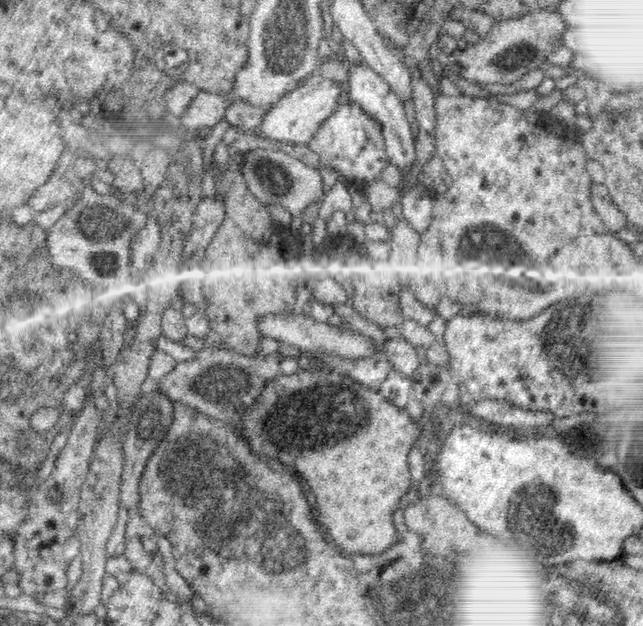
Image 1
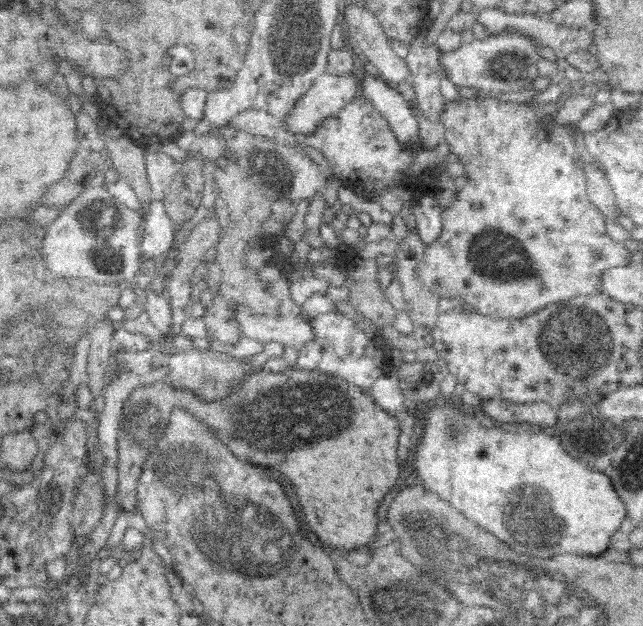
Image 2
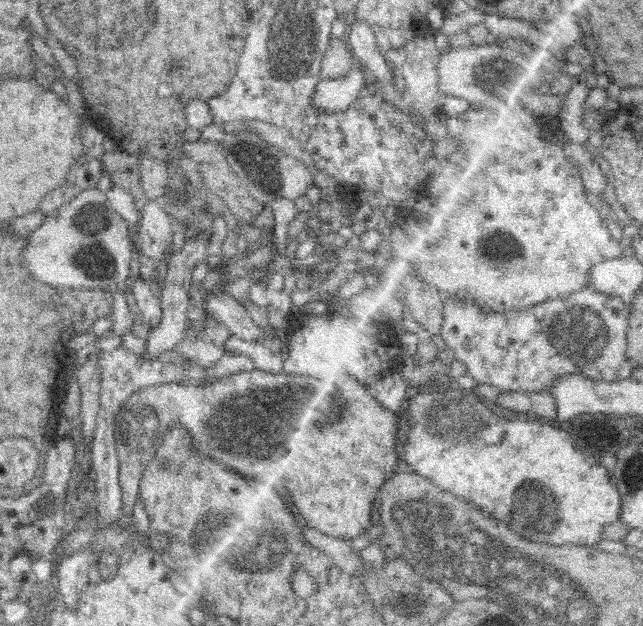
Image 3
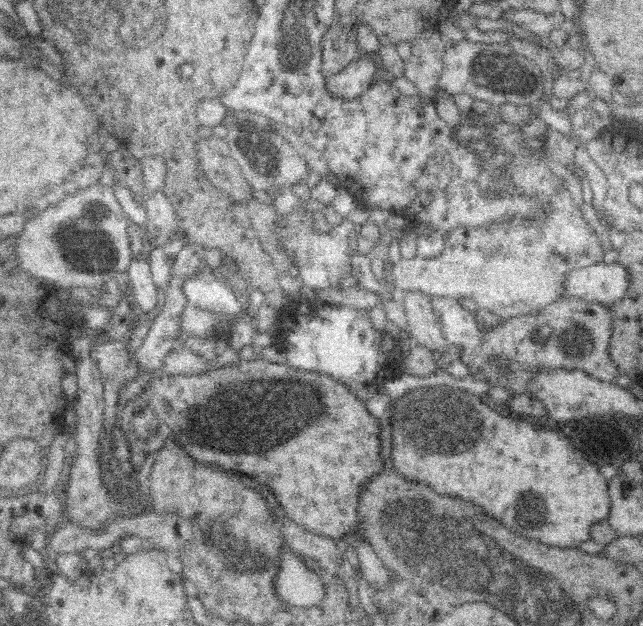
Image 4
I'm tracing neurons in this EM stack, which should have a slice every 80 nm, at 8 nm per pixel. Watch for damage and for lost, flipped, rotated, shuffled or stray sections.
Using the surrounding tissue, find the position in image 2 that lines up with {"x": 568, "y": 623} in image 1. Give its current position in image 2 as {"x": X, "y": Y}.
{"x": 561, "y": 624}

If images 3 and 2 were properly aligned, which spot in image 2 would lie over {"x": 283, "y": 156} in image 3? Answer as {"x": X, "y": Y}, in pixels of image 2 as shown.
{"x": 287, "y": 150}

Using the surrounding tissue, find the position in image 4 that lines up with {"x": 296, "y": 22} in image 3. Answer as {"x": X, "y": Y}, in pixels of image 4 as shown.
{"x": 300, "y": 16}

